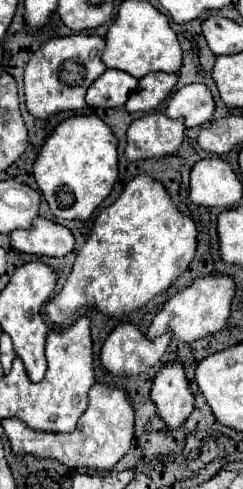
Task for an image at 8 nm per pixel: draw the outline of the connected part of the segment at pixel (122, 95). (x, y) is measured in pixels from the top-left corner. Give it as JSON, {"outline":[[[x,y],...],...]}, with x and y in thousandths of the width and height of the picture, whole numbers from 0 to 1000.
{"outline":[[[440,141],[407,162],[383,166],[383,174],[358,182],[358,215],[366,219],[498,219],[531,202],[531,194],[564,182],[564,162],[481,145]]]}

